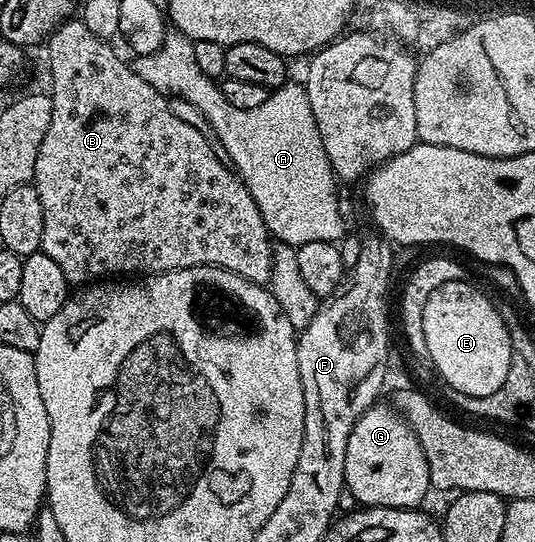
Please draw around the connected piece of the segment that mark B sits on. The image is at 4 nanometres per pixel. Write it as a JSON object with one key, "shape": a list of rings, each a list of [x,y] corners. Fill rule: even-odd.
{"shape":[[[71,17],[59,24],[45,44],[46,59],[50,62],[48,94],[52,101],[52,125],[48,125],[44,141],[40,141],[40,153],[36,153],[36,169],[32,180],[40,197],[40,205],[44,205],[41,251],[52,257],[56,265],[60,265],[60,273],[64,273],[70,285],[86,285],[99,277],[145,277],[189,267],[222,267],[253,283],[269,284],[275,244],[269,229],[264,225],[260,209],[256,209],[256,201],[252,201],[252,193],[248,193],[242,180],[223,160],[214,156],[212,143],[204,141],[202,134],[192,129],[188,121],[180,121],[180,117],[172,114],[170,99],[152,89],[152,85],[143,81],[133,66],[129,62],[125,63],[110,46],[107,40],[96,37],[96,33],[92,33],[92,29],[88,29],[88,25],[84,25],[78,17]]]}

